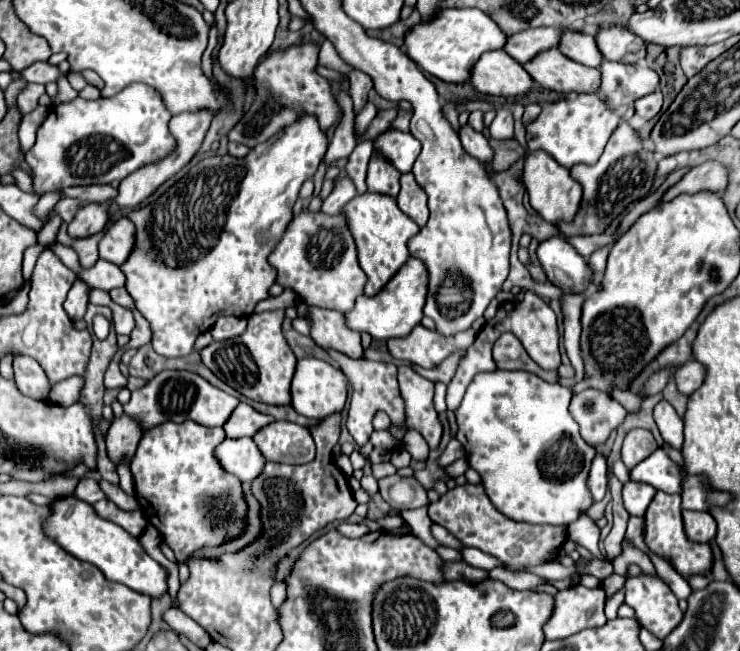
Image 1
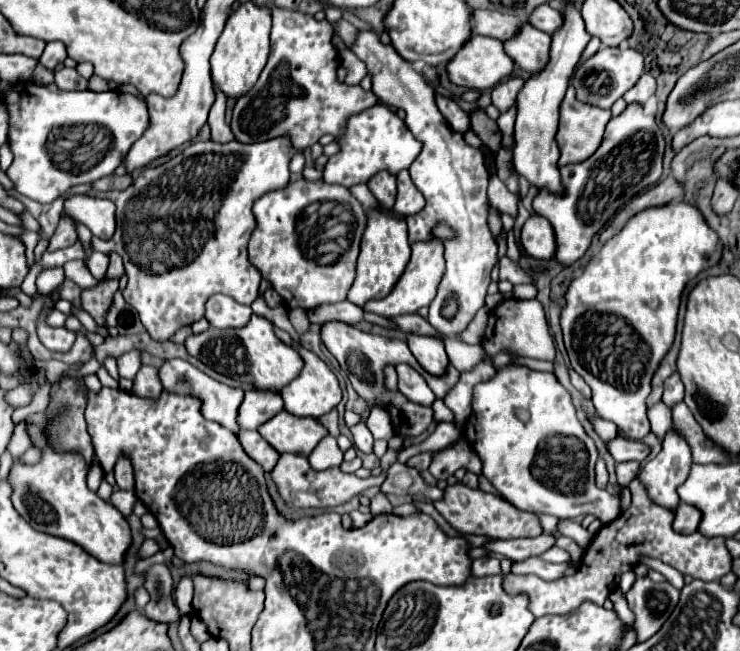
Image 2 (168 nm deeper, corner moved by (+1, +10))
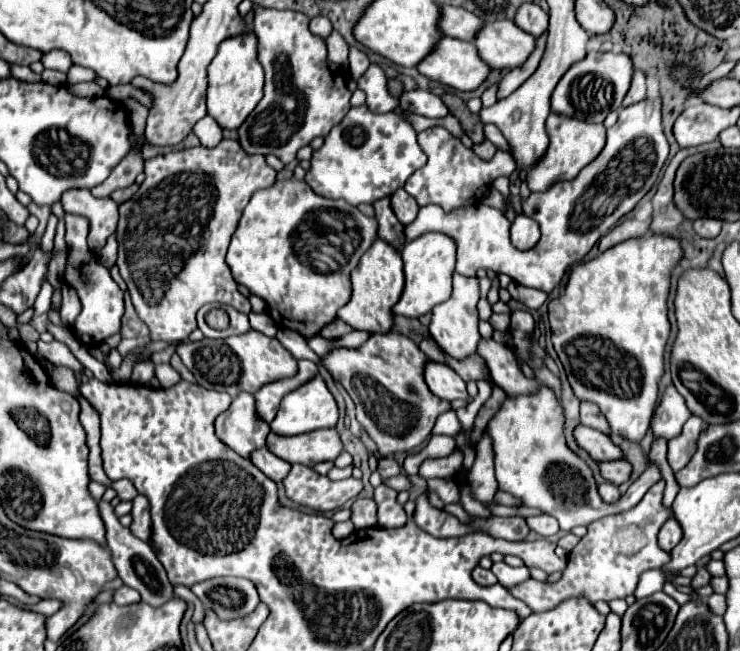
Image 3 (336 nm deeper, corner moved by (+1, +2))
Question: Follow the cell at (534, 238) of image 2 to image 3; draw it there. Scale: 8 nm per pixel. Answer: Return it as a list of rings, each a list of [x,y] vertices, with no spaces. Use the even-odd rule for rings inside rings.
[[[517,214],[517,218],[511,224],[511,244],[519,250],[529,250],[539,242],[539,224],[535,224],[525,214]]]

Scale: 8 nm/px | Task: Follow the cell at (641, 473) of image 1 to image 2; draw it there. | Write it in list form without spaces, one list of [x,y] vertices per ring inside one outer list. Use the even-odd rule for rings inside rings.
[[[615,438],[615,440],[611,440],[611,442],[607,444],[607,450],[611,452],[611,456],[615,458],[617,464],[619,464],[619,462],[631,462],[631,460],[643,462],[643,460],[649,456],[649,452],[651,452],[651,448],[649,448],[647,444],[643,444],[643,442],[633,442],[633,440],[625,440],[625,438]]]

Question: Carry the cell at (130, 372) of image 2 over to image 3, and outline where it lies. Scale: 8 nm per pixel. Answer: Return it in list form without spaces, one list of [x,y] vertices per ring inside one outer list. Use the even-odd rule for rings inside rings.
[[[139,362],[135,364],[133,368],[133,374],[131,374],[131,382],[135,384],[149,384],[149,380],[153,378],[153,364],[151,362]]]

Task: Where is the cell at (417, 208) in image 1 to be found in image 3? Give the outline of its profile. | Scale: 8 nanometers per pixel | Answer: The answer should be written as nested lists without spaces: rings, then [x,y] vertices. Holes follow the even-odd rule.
[[[399,188],[393,196],[391,196],[391,208],[397,216],[397,220],[401,224],[411,224],[419,212],[419,204],[415,202],[415,198],[411,198],[403,188]]]

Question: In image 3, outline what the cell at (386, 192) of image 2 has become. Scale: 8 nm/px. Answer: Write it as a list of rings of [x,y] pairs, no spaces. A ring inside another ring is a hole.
[[[389,198],[373,202],[373,208],[375,208],[375,218],[379,222],[379,238],[383,238],[397,252],[401,252],[403,242],[405,242],[405,236],[403,236],[405,228],[403,228],[403,224],[397,222],[397,218],[389,206]]]

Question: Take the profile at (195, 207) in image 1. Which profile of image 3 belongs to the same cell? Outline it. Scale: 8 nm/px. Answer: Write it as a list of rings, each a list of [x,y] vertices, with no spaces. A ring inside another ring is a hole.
[[[221,140],[215,148],[205,148],[205,146],[197,146],[197,148],[187,148],[187,150],[175,150],[175,152],[167,152],[167,154],[159,154],[155,158],[149,158],[145,160],[145,182],[141,184],[141,188],[137,190],[135,198],[127,200],[125,204],[119,206],[119,226],[117,226],[117,240],[119,240],[119,270],[121,270],[121,276],[131,292],[131,300],[133,300],[133,306],[139,314],[139,318],[147,324],[149,328],[149,336],[153,342],[157,340],[163,340],[163,342],[185,342],[189,338],[189,334],[197,328],[197,320],[195,320],[195,314],[197,310],[205,304],[205,302],[225,302],[229,306],[233,306],[235,310],[243,312],[243,314],[249,314],[251,312],[251,306],[249,306],[249,300],[237,290],[237,282],[233,280],[231,276],[231,270],[225,262],[225,252],[227,252],[227,246],[231,242],[231,236],[237,228],[237,222],[243,214],[243,208],[247,206],[249,198],[259,190],[259,188],[265,188],[265,186],[271,186],[275,182],[275,170],[265,162],[263,156],[259,154],[247,154],[237,140]]]

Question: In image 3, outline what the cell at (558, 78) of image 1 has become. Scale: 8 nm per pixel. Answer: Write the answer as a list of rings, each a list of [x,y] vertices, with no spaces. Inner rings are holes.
[[[499,20],[485,22],[473,44],[479,58],[491,68],[513,68],[527,60],[535,48],[535,38],[523,32],[513,20]]]

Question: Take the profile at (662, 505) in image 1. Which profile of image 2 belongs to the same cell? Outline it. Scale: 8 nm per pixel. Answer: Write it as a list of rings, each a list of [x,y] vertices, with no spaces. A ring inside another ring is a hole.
[[[667,432],[661,442],[661,452],[645,464],[639,480],[655,504],[675,512],[679,506],[677,486],[687,480],[689,466],[691,450],[687,442],[675,432]]]

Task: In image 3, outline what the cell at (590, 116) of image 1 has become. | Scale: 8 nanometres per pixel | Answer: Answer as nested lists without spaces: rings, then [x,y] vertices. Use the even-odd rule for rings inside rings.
[[[549,114],[547,118],[547,134],[549,134],[549,146],[545,154],[527,170],[527,186],[531,192],[545,192],[557,182],[573,180],[587,164],[591,164],[599,152],[605,146],[605,128],[603,124],[585,124],[573,118],[563,118],[557,114]]]

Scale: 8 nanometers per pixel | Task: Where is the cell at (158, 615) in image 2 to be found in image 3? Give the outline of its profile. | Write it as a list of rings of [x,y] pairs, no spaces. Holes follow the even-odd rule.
[[[101,498],[101,500],[97,500],[97,504],[99,504],[99,516],[101,516],[103,524],[105,524],[107,548],[113,554],[113,562],[115,562],[115,566],[119,570],[119,578],[123,580],[123,584],[127,584],[129,588],[135,588],[141,594],[141,600],[151,604],[151,606],[161,606],[167,600],[171,600],[173,598],[173,588],[167,582],[167,574],[165,574],[161,562],[155,558],[155,552],[149,548],[149,544],[139,540],[139,538],[135,538],[129,532],[129,528],[119,524],[119,518],[115,516],[113,506],[109,502],[105,502]]]

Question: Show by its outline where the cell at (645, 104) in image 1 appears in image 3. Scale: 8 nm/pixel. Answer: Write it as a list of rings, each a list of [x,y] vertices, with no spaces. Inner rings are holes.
[[[635,70],[633,80],[631,80],[631,88],[623,100],[623,106],[631,106],[635,102],[641,102],[643,98],[647,98],[647,86],[645,86],[645,74],[641,70]]]

